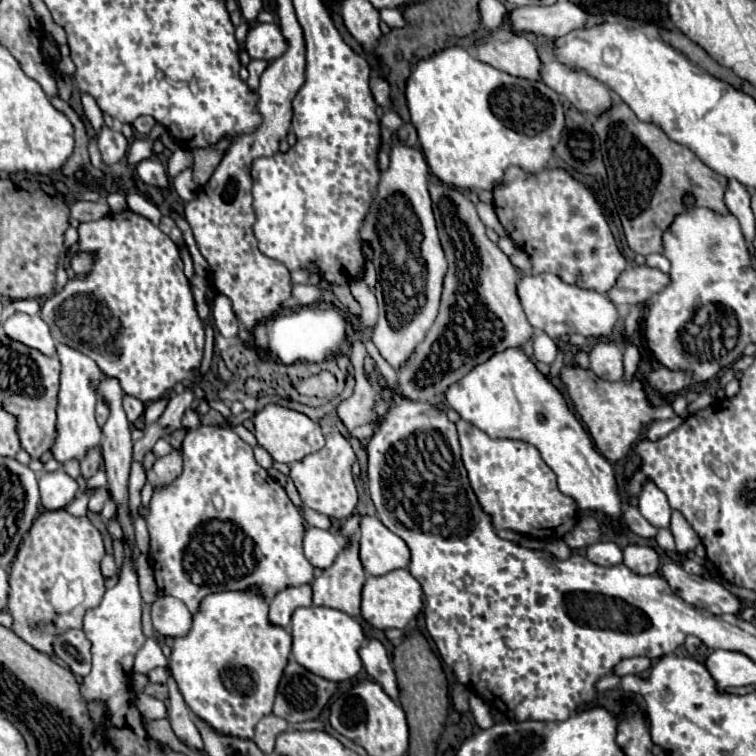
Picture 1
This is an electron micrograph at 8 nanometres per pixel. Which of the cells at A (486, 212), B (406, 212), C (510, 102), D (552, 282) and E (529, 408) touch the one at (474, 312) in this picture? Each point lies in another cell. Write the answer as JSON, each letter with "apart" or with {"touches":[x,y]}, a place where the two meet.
{"A":{"touches":[480,217]},"B":{"touches":[444,277]},"C":{"touches":[451,185]},"D":{"touches":[521,306]},"E":{"touches":[479,364]}}

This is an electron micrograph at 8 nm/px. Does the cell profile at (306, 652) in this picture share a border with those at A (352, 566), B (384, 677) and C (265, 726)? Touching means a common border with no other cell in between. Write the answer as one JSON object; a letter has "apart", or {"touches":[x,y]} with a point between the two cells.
{"A":{"touches":[337,609]},"B":{"touches":[360,655]},"C":"apart"}

